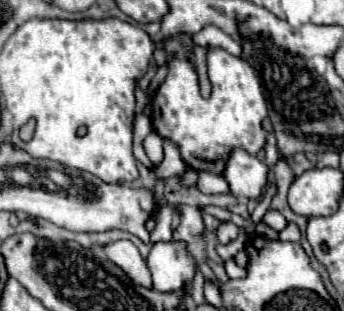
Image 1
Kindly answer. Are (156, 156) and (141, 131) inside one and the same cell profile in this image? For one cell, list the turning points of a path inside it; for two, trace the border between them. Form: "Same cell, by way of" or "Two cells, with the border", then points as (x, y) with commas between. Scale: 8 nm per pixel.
Two cells, with the border (154, 130), (144, 139), (143, 144), (144, 151), (146, 151), (146, 155), (148, 155), (148, 159), (150, 159), (154, 167)

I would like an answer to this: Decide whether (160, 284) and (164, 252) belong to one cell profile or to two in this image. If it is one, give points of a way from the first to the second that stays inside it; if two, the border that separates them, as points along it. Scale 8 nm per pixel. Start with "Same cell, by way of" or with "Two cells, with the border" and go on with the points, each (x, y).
Same cell, by way of (164, 268)

